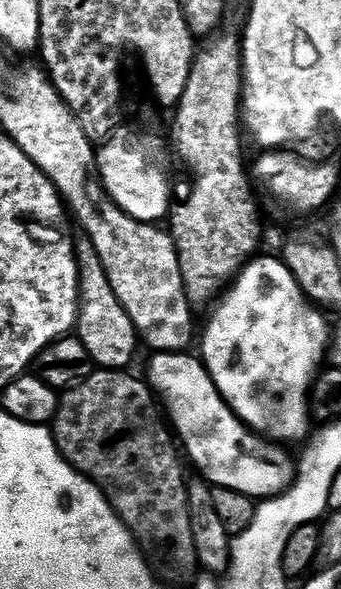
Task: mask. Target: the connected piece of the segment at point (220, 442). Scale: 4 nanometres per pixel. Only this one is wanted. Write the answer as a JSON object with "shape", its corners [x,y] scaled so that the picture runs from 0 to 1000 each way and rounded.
{"shape":[[[534,598],[455,601],[437,650],[472,669],[499,718],[566,781],[572,772],[569,786],[607,800],[604,813],[622,823],[677,829],[710,842],[806,846],[842,835],[871,813],[871,796],[842,769],[850,766],[727,727],[660,677],[657,660],[616,623],[581,603],[560,603]]]}

